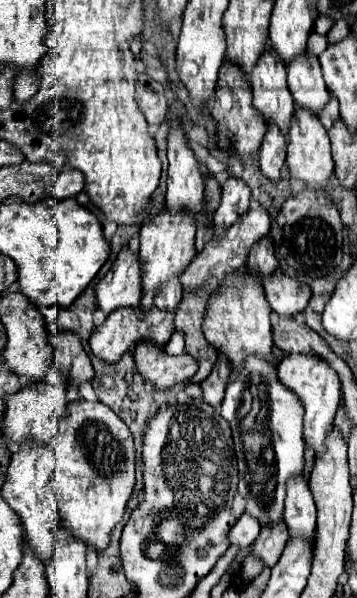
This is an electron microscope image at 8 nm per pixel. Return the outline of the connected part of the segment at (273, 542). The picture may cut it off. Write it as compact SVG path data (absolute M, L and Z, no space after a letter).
M282 520L282 524L278 524L278 528L260 530L260 536L256 538L252 554L260 556L266 562L266 566L272 568L280 560L286 542L288 542L288 532L286 532L286 524Z

